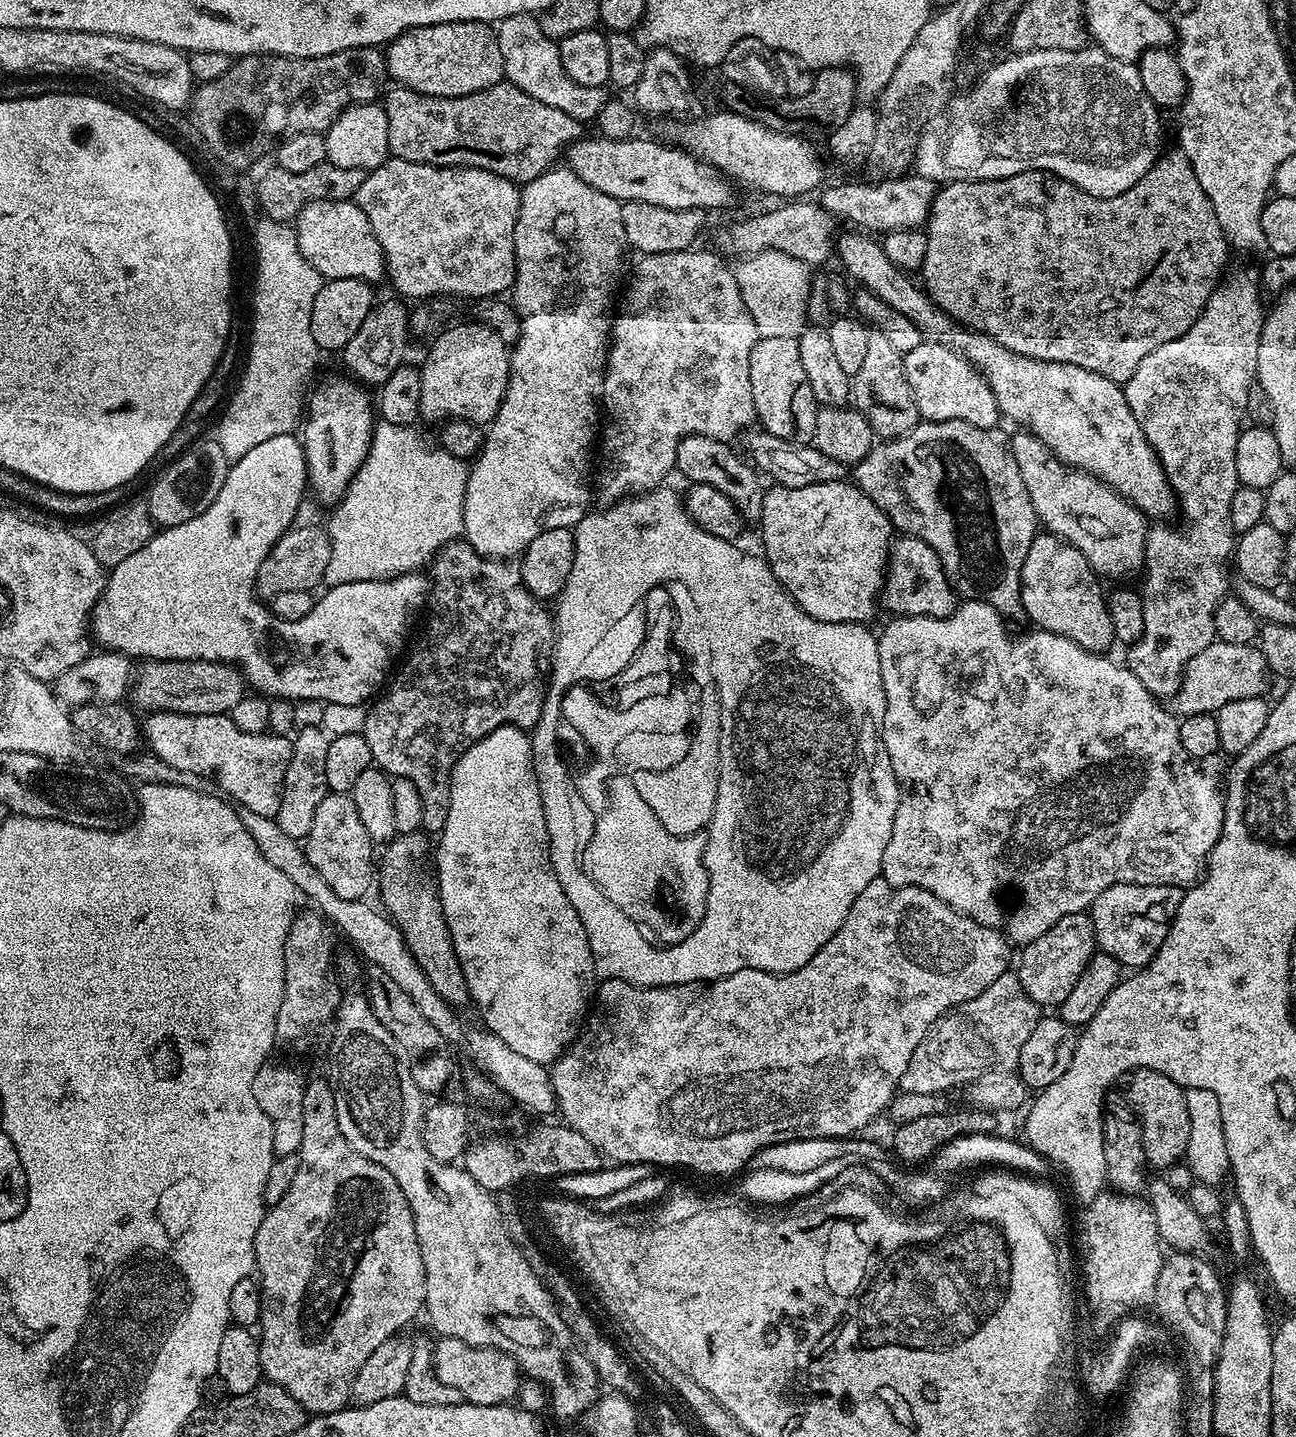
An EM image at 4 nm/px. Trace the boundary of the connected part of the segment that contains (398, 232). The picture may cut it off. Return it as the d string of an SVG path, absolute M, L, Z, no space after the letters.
M389 158L382 166L378 166L365 175L362 186L358 186L354 202L366 214L366 218L374 230L374 238L378 238L378 242L382 246L386 276L389 281L392 279L392 288L397 292L393 293L405 301L420 300L416 302L424 302L427 301L424 300L427 296L469 296L469 301L475 302L484 296L498 296L507 293L516 281L514 226L518 222L520 188L505 176L499 176L490 170L482 170L481 168L439 168L437 164L415 164L414 162Z

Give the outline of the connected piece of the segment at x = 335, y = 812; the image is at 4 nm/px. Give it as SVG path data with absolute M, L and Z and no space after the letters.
M330 794L322 798L314 814L310 834L302 845L311 865L322 874L323 881L340 898L363 900L371 888L373 891L374 845L370 834L366 834L366 826L362 826L362 818L358 818L358 810L354 810L351 795Z

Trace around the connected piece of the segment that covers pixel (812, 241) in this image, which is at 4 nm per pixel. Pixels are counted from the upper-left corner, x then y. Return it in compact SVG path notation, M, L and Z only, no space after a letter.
M784 202L781 208L772 208L761 216L752 216L741 224L736 224L728 232L732 248L739 254L751 254L763 249L778 250L798 258L806 265L824 264L834 252L834 217L821 208L819 203Z

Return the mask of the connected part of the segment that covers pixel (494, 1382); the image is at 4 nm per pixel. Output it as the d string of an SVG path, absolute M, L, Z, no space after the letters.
M439 1337L431 1349L434 1374L470 1404L506 1404L519 1393L522 1373L516 1360L493 1348L475 1348L458 1338Z

